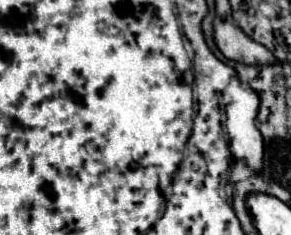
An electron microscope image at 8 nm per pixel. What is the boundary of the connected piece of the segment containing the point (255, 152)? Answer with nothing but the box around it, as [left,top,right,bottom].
[225,82,263,170]

